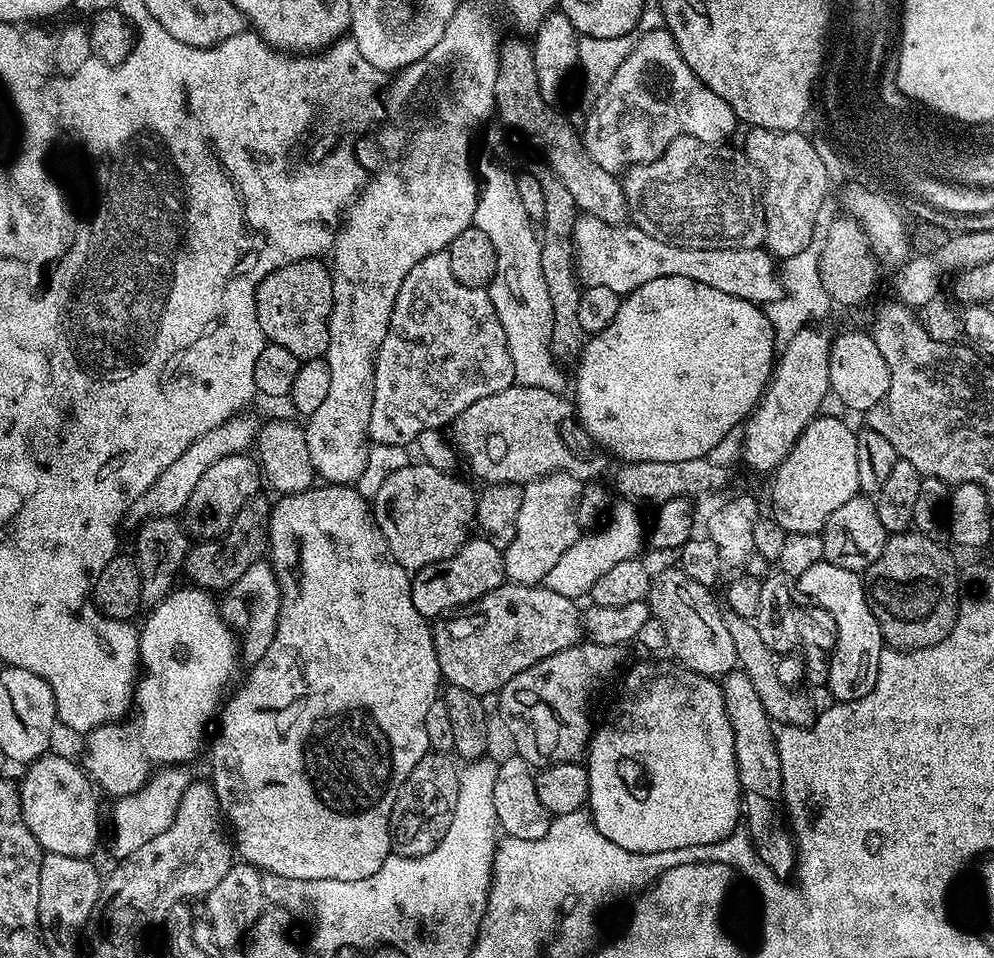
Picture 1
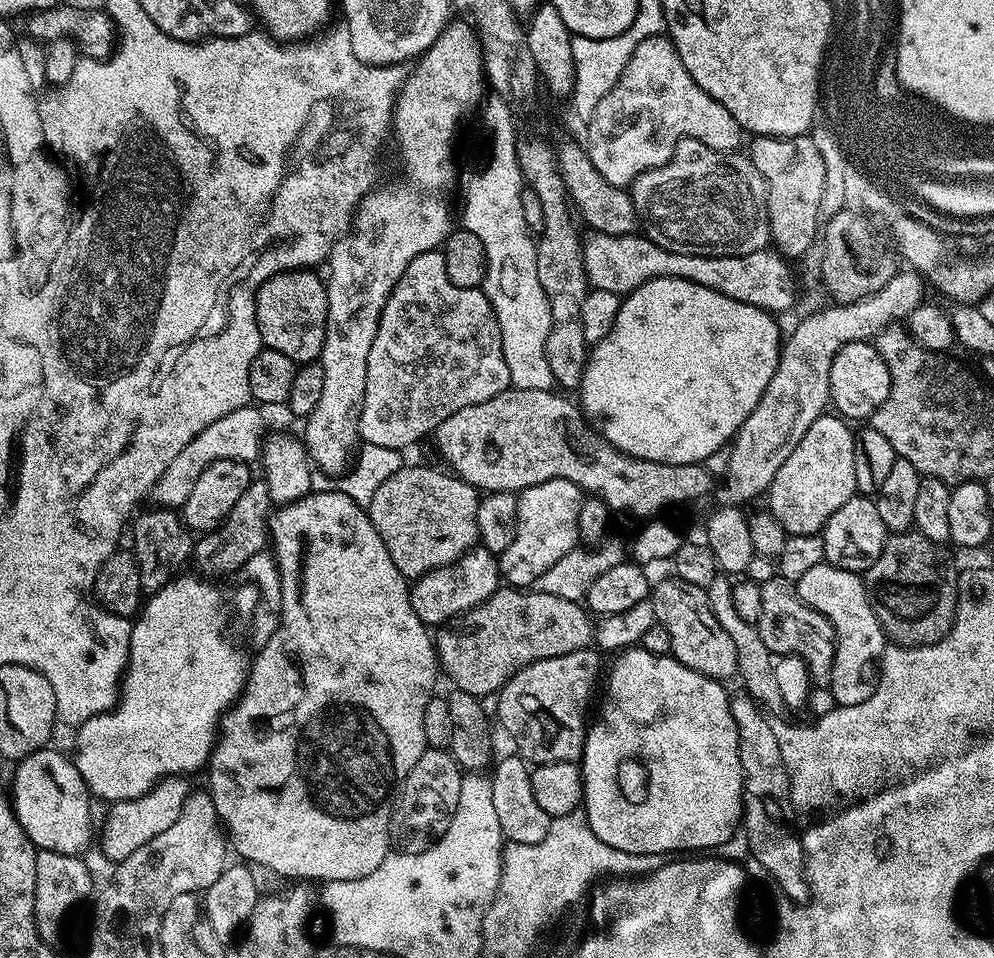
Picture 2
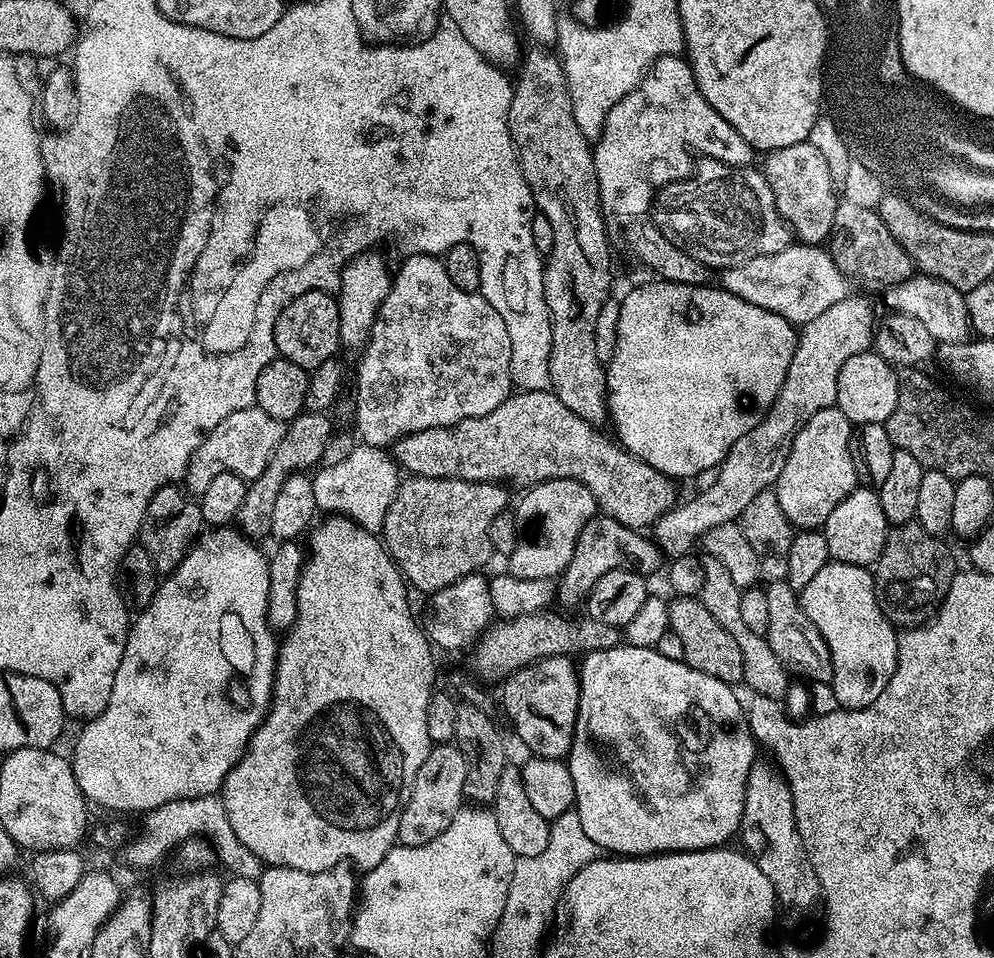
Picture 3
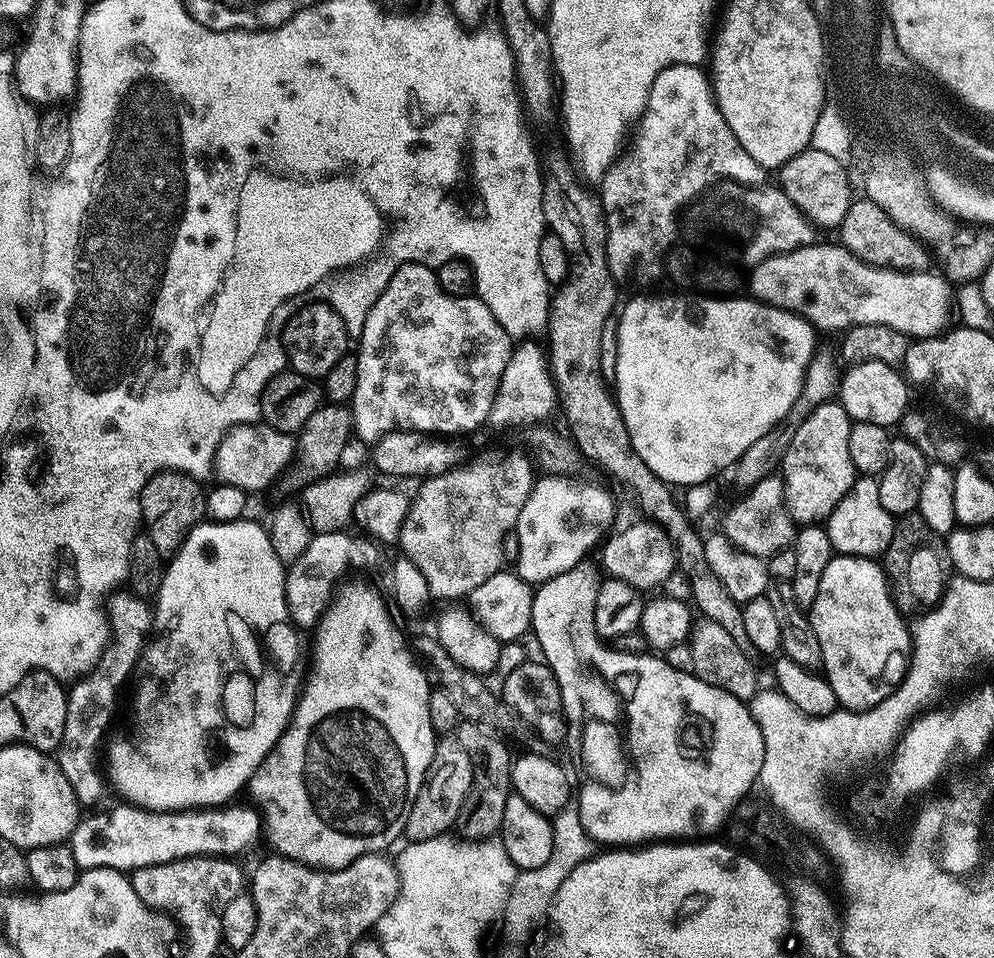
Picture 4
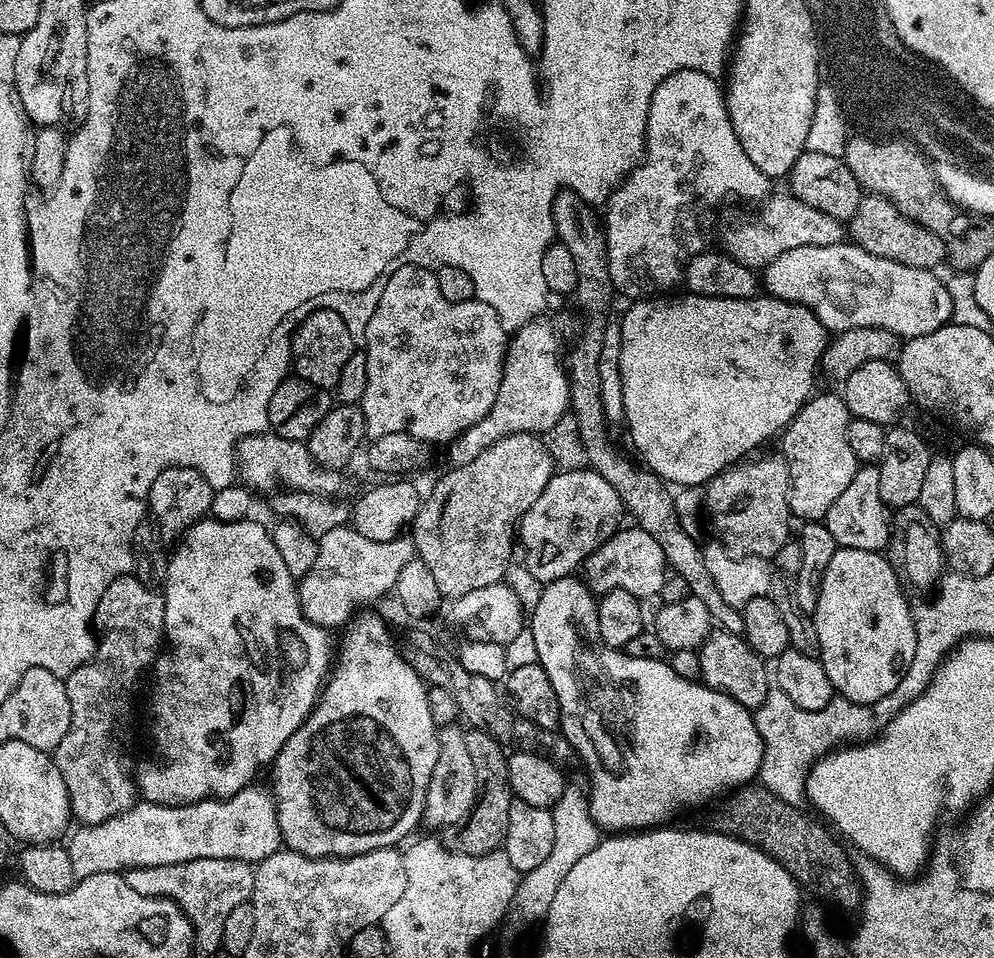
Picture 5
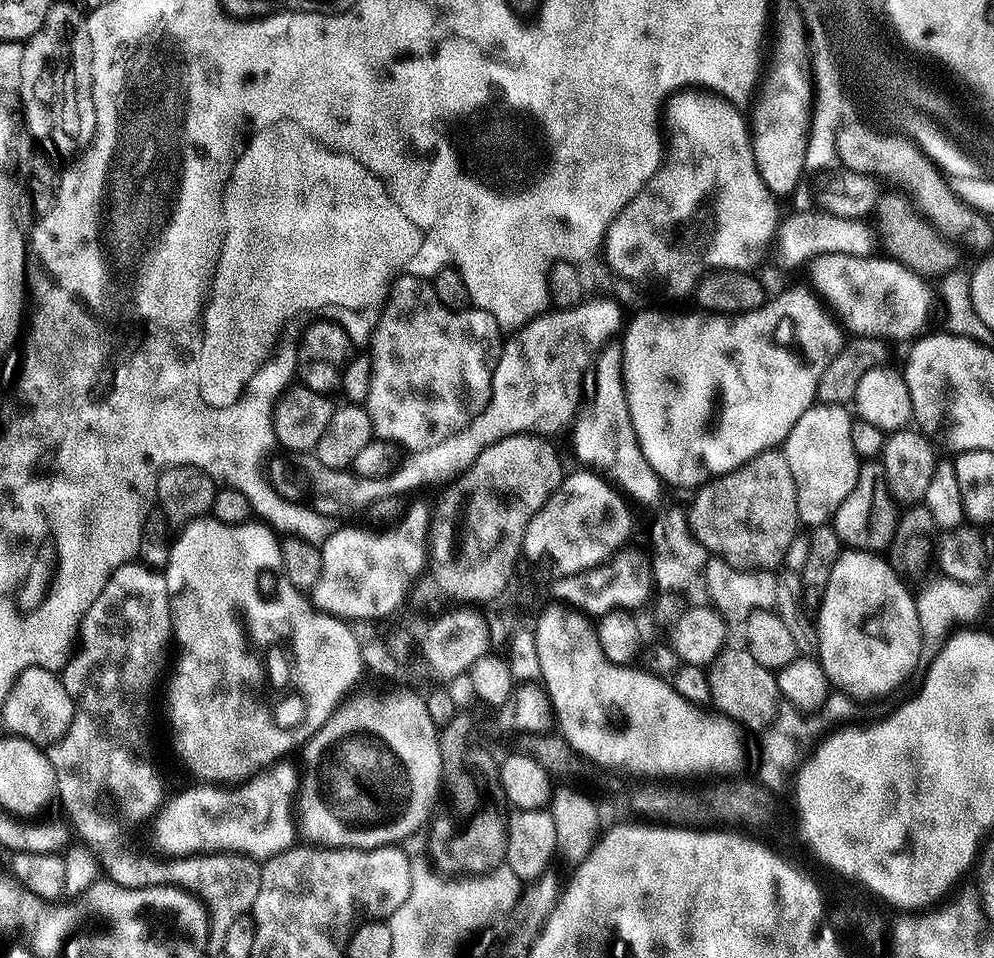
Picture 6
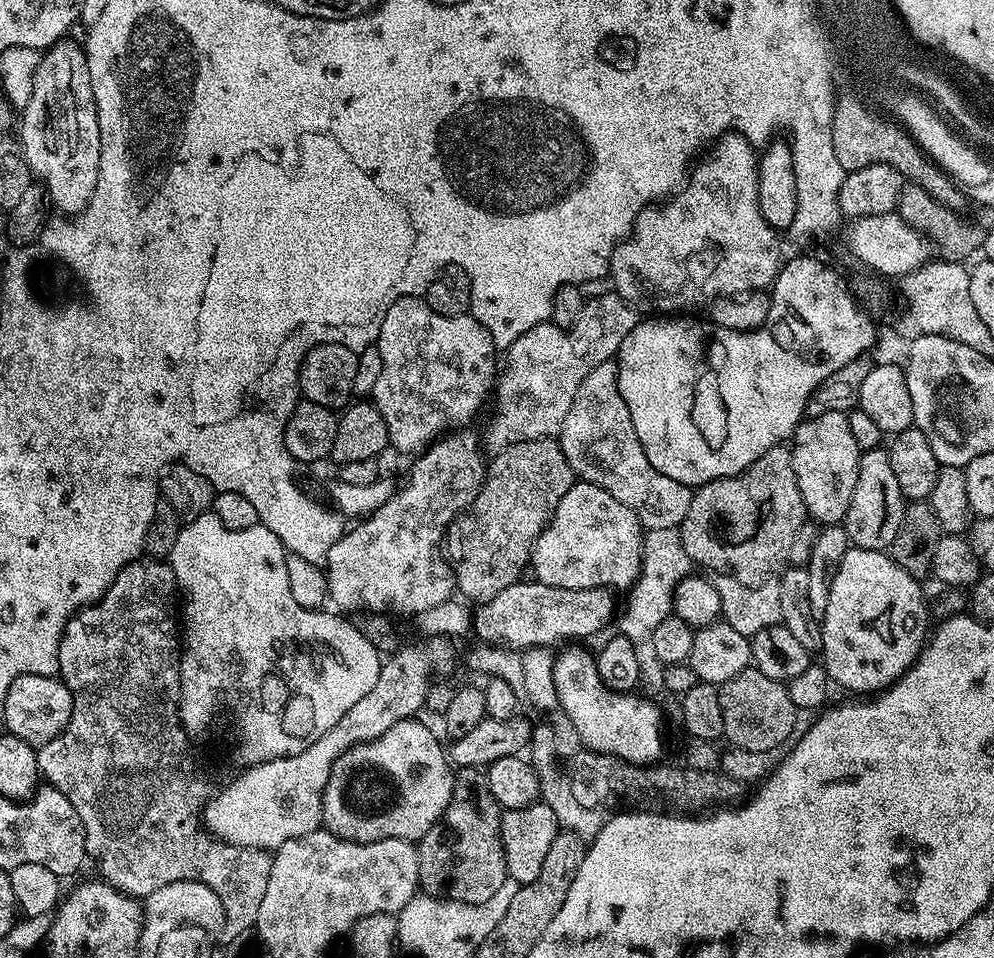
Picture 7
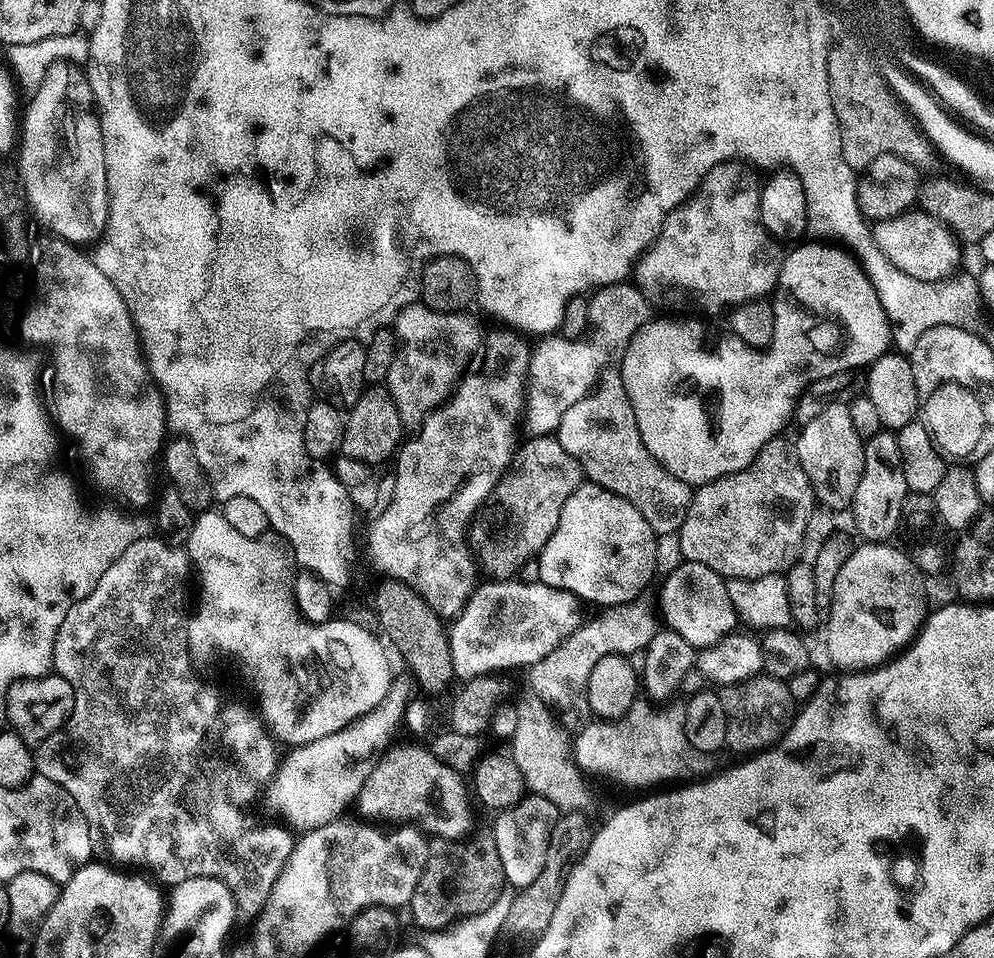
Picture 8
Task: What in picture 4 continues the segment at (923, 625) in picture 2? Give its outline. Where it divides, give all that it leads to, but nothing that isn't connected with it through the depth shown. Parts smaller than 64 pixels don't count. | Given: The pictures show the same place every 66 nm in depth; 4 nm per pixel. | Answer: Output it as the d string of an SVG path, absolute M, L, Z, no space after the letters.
M918 514L899 517L890 546L882 557L882 567L888 578L896 609L908 618L936 607L943 598L944 589L947 588L950 579L945 541L936 536L934 530L930 530L930 526L926 526Z

